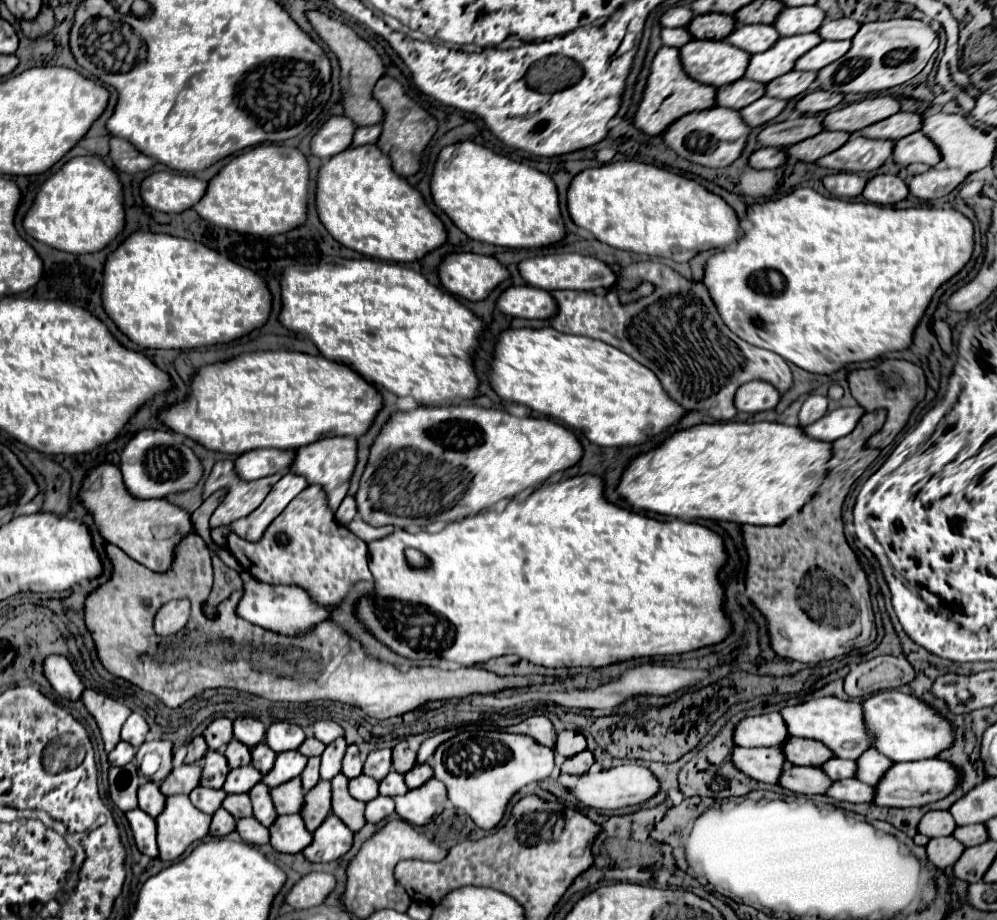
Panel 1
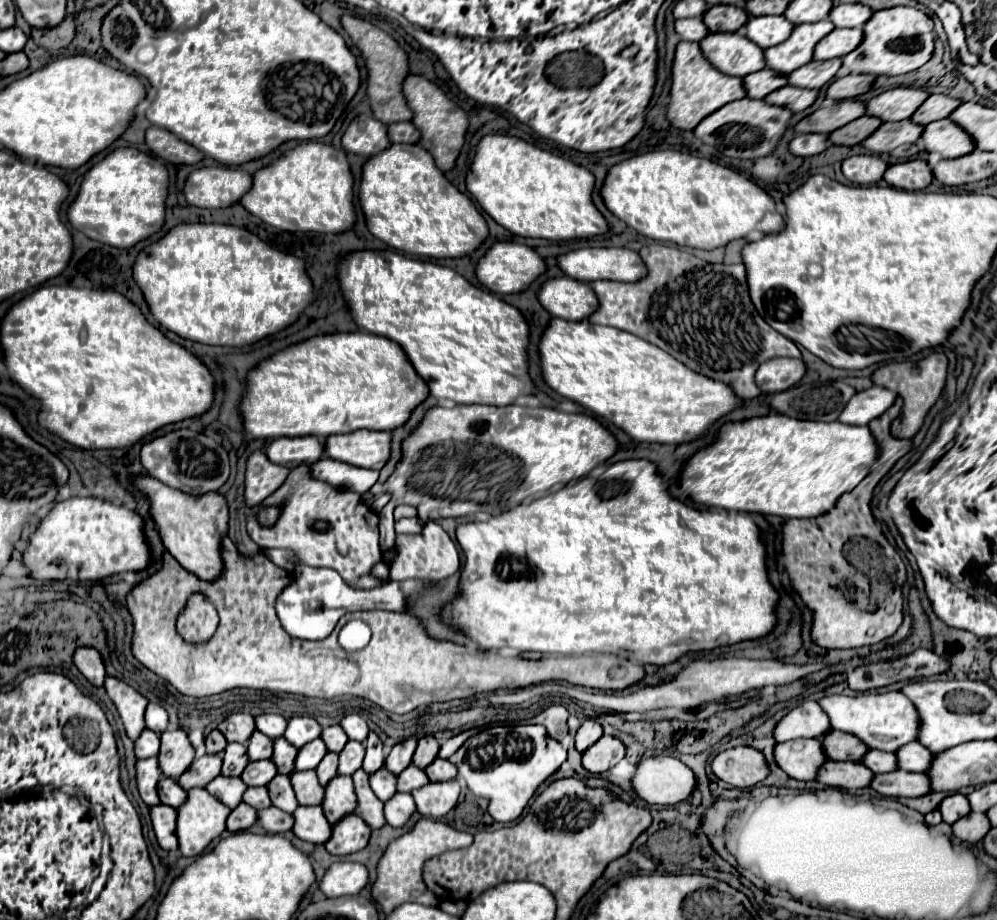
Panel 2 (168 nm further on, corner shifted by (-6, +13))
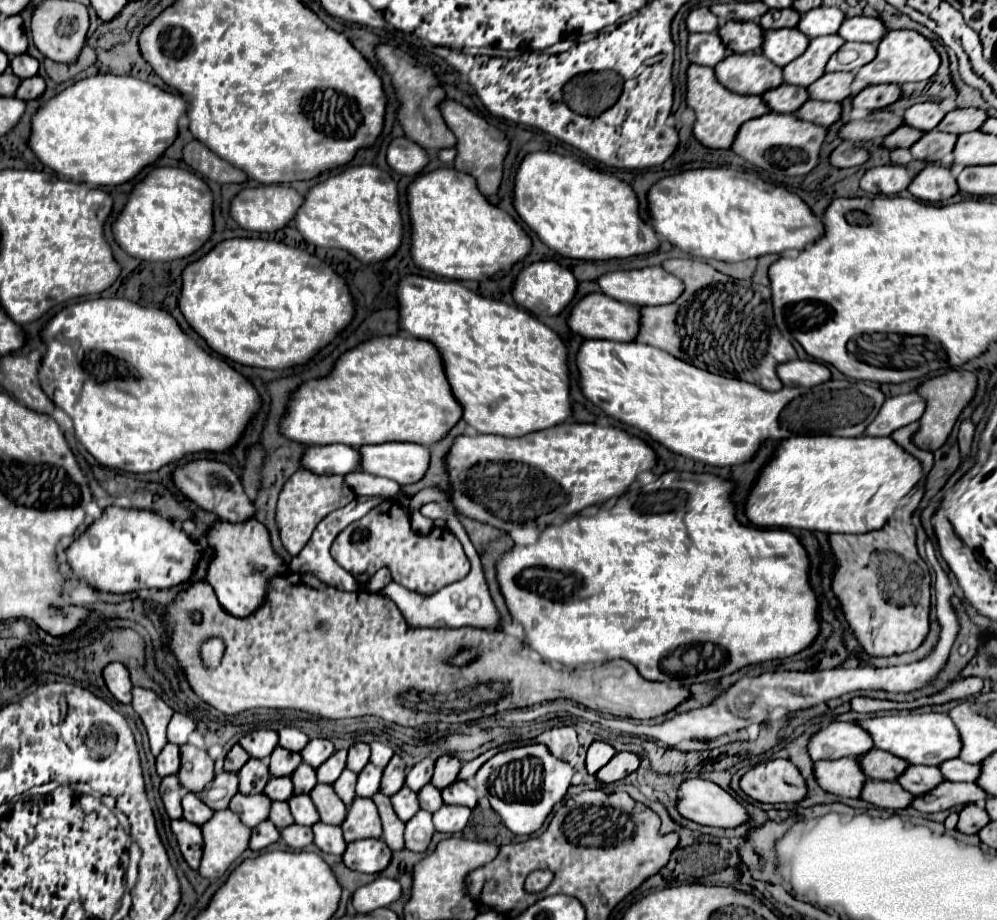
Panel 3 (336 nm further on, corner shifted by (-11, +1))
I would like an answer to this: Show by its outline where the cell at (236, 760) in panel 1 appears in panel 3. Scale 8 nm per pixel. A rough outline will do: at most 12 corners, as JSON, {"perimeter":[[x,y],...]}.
{"perimeter":[[279,746],[271,754],[273,776],[291,776],[301,762],[299,752]]}

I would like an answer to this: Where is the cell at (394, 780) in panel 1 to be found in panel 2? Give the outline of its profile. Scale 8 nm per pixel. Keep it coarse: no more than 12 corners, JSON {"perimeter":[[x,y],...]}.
{"perimeter":[[410,764],[398,774],[398,792],[428,784],[424,770]]}

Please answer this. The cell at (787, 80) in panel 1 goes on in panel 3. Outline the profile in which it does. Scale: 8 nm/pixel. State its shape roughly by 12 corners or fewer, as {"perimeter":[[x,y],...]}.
{"perimeter":[[853,72],[823,74],[807,90],[813,100],[843,102]]}

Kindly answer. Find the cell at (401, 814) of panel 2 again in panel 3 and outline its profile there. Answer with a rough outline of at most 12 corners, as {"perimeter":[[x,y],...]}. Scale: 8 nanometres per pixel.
{"perimeter":[[419,810],[405,824],[405,844],[425,852],[435,834],[431,814]]}

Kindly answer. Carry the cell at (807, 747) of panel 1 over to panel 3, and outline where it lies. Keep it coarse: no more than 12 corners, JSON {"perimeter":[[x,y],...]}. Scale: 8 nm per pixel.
{"perimeter":[[885,750],[861,758],[873,780],[897,780],[909,762]]}

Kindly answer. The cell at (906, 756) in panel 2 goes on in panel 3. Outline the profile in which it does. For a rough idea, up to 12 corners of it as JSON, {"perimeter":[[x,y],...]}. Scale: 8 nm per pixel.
{"perimeter":[[959,758],[947,760],[939,770],[951,782],[975,782],[979,764]]}

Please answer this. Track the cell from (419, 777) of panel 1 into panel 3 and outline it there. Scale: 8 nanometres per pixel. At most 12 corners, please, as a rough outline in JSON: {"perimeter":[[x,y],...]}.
{"perimeter":[[463,780],[443,792],[445,804],[477,806],[475,790]]}

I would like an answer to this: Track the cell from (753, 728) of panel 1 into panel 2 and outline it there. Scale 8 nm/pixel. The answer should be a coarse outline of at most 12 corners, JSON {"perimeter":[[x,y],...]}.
{"perimeter":[[814,700],[776,722],[776,742],[820,738],[830,722]]}

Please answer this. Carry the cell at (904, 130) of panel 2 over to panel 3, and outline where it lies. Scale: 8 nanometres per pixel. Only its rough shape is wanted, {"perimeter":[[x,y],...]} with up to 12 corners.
{"perimeter":[[931,130],[911,146],[917,160],[951,154],[957,136]]}

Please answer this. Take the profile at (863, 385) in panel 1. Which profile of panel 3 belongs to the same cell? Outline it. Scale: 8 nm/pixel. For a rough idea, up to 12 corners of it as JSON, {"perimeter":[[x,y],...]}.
{"perimeter":[[969,370],[923,382],[915,444],[937,450],[977,392]]}

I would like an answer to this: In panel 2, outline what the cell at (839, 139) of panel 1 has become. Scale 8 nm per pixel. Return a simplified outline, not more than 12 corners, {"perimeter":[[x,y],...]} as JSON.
{"perimeter":[[872,116],[840,126],[828,134],[830,144],[860,144],[880,120]]}

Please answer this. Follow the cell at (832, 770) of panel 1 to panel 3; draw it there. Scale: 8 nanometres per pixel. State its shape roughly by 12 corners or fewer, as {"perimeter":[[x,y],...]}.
{"perimeter":[[911,766],[897,782],[911,794],[945,782],[939,768]]}

